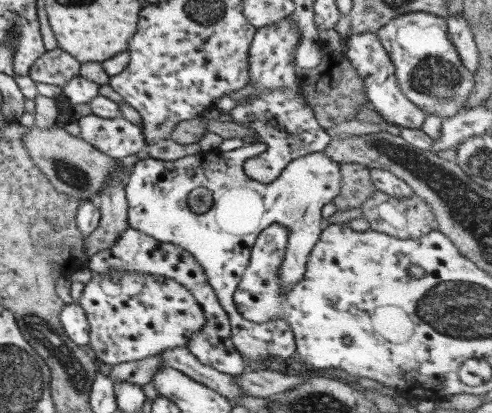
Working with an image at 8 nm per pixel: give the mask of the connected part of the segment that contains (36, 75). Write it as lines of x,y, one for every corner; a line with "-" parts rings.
52,49
36,60
29,72
29,77
42,84
56,85
64,89
80,74
81,64
72,55
62,49

